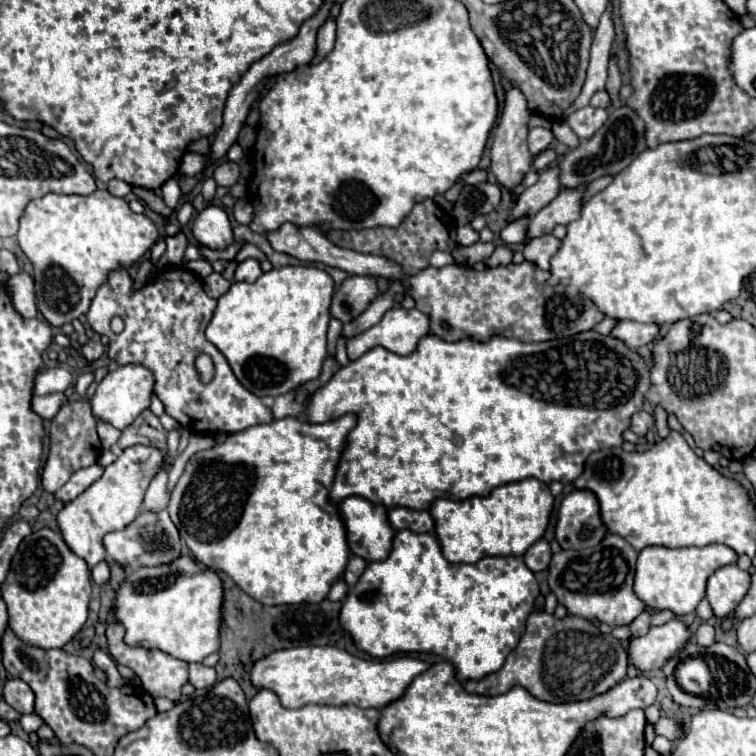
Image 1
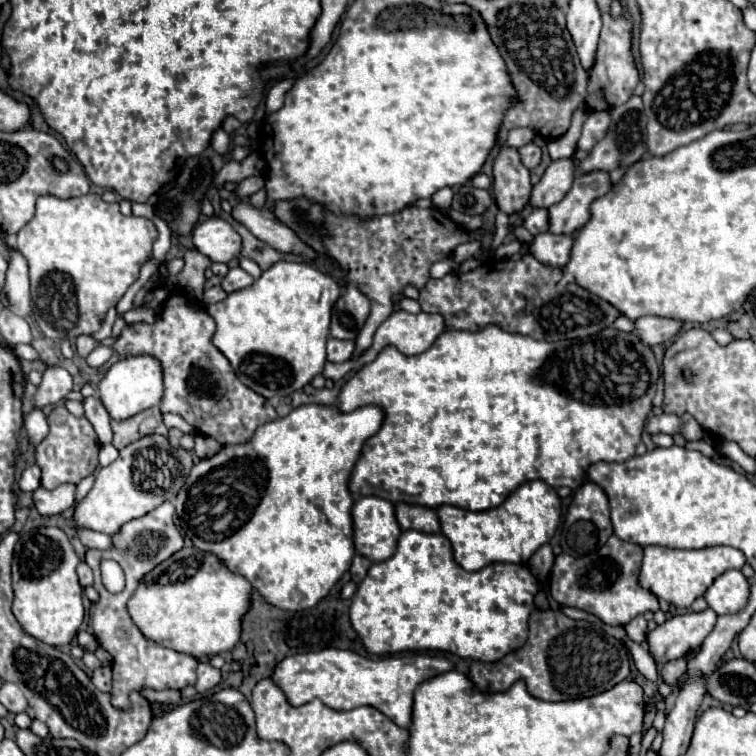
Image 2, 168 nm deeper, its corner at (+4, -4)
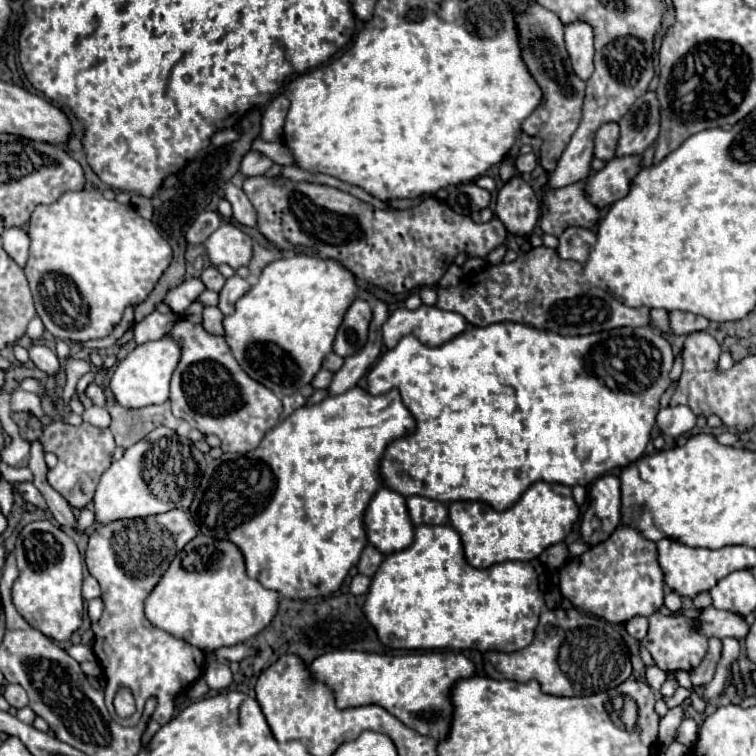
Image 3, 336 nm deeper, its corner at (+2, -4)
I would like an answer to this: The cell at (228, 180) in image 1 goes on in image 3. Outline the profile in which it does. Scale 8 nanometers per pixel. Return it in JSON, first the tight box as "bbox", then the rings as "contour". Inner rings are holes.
{"bbox":[239,152,273,178],"contour":[[[247,152],[245,158],[241,160],[241,168],[239,170],[241,170],[241,174],[245,178],[249,178],[249,176],[265,174],[271,166],[273,166],[273,162],[267,156],[263,156],[259,152]]]}

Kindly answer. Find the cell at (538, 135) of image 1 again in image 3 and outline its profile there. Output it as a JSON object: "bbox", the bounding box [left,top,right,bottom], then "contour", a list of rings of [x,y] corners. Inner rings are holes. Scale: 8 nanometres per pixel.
{"bbox":[515,152,537,174],"contour":[[[531,152],[531,154],[519,154],[519,156],[517,156],[517,162],[515,162],[517,172],[529,174],[529,172],[533,172],[535,166],[537,166],[537,156],[535,156],[533,152]]]}

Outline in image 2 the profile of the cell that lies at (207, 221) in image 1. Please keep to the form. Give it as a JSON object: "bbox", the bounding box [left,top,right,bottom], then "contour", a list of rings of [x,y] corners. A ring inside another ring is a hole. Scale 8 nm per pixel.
{"bbox":[193,218,241,262],"contour":[[[205,218],[193,230],[195,248],[211,262],[231,262],[241,256],[241,236],[223,218]]]}

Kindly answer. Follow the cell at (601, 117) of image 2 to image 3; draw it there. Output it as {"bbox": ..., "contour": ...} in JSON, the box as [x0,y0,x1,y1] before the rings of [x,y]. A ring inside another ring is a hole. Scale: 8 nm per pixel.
{"bbox":[595,122,619,162],"contour":[[[607,122],[603,124],[597,132],[595,132],[595,158],[607,162],[613,158],[615,154],[615,144],[619,138],[619,126],[615,122]]]}

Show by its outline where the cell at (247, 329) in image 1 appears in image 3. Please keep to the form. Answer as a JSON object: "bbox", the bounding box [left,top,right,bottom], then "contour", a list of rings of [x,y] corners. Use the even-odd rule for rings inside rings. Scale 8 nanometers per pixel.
{"bbox":[223,254,357,396],"contour":[[[297,254],[281,258],[265,266],[259,282],[235,304],[235,312],[223,318],[225,342],[229,344],[235,360],[255,382],[267,386],[275,396],[289,396],[309,384],[321,368],[323,358],[331,352],[335,332],[343,320],[345,310],[355,300],[357,286],[349,270],[335,260]]]}

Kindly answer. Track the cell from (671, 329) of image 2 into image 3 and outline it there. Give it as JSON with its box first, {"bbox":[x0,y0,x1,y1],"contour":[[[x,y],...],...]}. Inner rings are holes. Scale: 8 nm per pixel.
{"bbox":[669,310,709,336],"contour":[[[675,310],[675,312],[669,312],[669,326],[675,336],[687,336],[691,332],[705,330],[709,326],[709,320],[697,314]]]}

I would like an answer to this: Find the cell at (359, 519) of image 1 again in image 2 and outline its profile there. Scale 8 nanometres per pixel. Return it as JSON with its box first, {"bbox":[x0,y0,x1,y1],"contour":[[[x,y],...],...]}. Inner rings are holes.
{"bbox":[353,496,401,562],"contour":[[[361,496],[353,506],[355,548],[361,556],[381,562],[397,552],[401,528],[395,518],[395,506],[379,496]]]}

